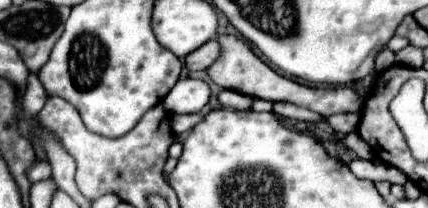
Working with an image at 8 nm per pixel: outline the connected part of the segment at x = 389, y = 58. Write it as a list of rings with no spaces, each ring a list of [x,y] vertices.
[[[383,48],[377,58],[375,58],[375,68],[377,72],[383,72],[385,68],[391,68],[395,64],[395,54],[389,50],[389,48]]]

